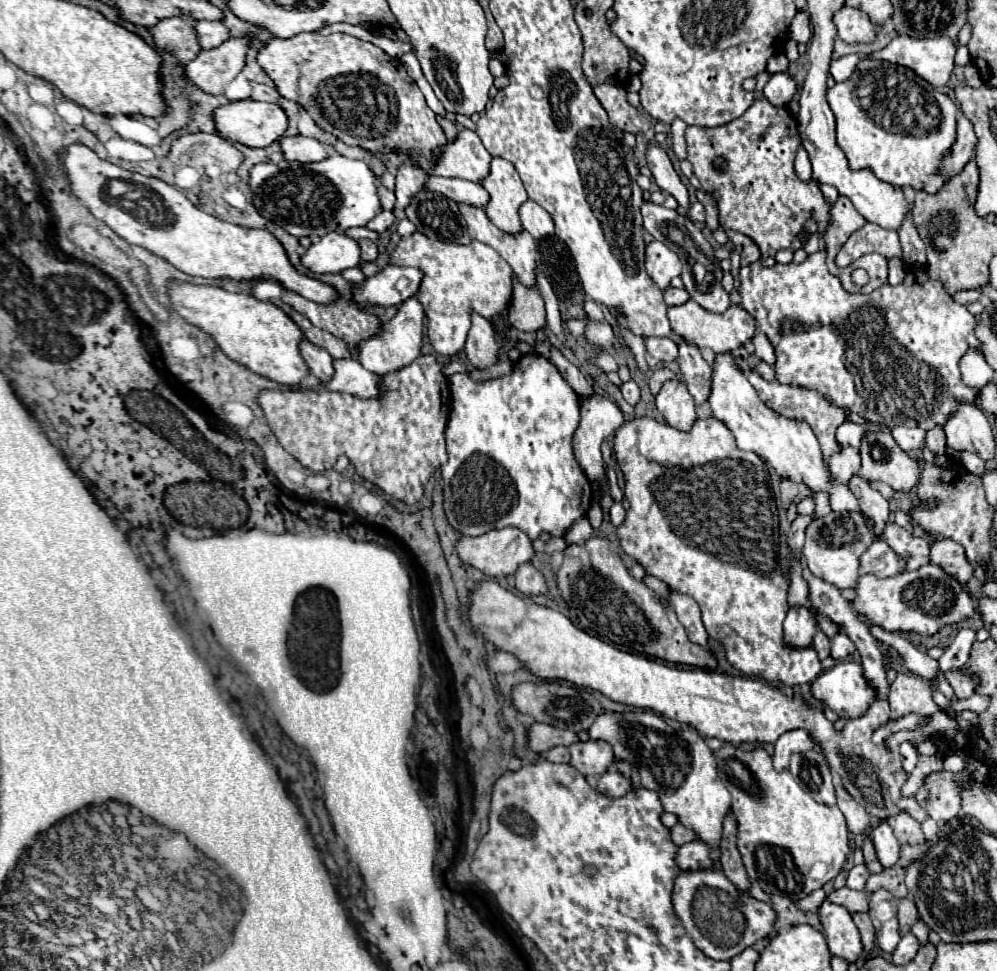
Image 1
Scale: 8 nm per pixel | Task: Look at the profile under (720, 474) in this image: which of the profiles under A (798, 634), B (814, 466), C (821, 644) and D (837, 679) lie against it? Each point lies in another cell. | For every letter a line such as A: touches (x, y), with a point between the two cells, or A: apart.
A: touches (783, 638)
B: touches (735, 440)
C: touches (817, 652)
D: touches (816, 677)

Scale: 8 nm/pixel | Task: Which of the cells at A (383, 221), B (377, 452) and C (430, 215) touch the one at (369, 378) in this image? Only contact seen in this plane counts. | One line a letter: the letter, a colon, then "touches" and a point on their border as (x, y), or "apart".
A: apart
B: touches (356, 395)
C: apart

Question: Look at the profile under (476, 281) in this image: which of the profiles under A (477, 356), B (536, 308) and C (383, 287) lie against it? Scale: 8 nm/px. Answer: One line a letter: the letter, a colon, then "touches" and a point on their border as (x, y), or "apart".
A: touches (470, 323)
B: touches (511, 292)
C: touches (415, 267)

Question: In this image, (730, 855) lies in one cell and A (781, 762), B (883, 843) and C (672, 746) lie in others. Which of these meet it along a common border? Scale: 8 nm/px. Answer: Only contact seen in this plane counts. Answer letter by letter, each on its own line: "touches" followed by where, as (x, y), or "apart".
A: apart
B: apart
C: touches (720, 836)

